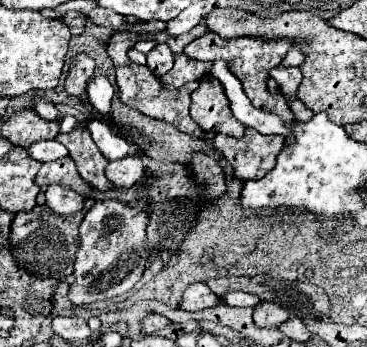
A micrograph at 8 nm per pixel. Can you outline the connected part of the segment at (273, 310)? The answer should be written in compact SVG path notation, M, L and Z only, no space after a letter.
M260 301L254 307L254 323L258 327L278 327L288 319L288 311L272 301Z

